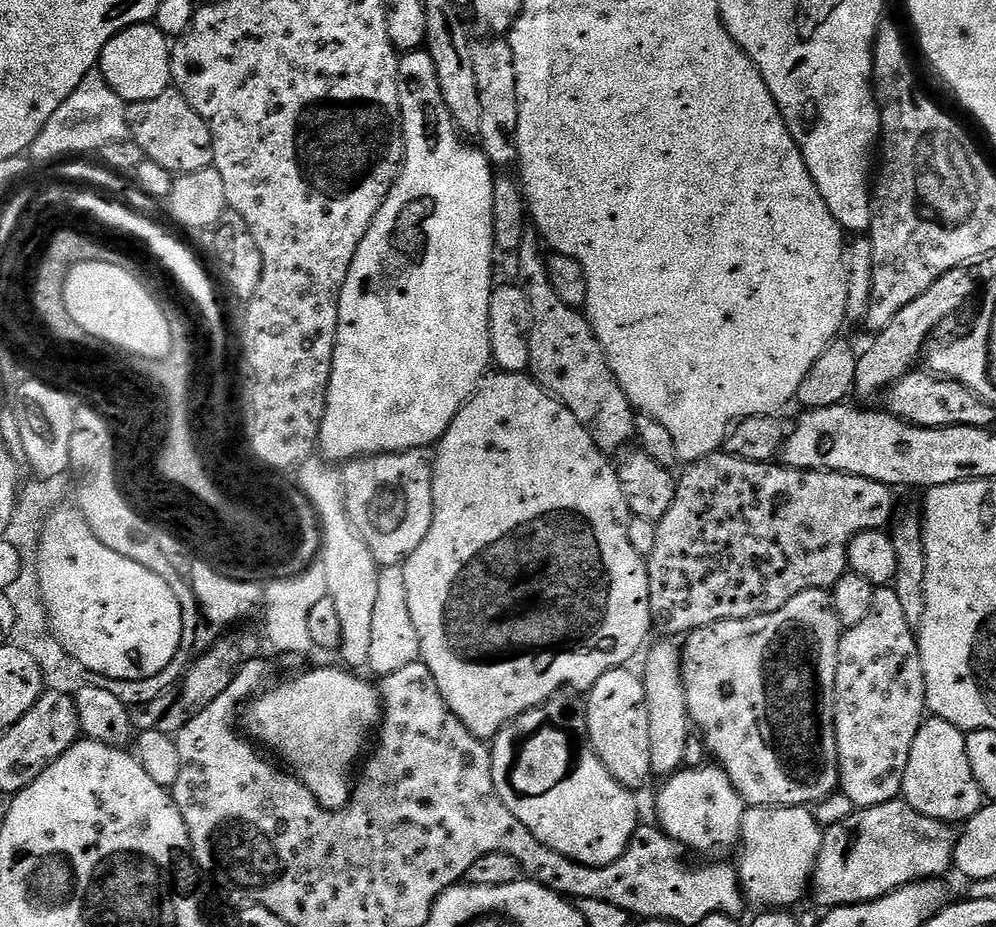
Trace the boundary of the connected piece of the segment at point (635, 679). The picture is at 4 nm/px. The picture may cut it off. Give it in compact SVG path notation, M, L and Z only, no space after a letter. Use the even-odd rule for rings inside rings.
M631 667L615 668L586 692L588 737L598 758L614 774L619 784L640 790L653 775L650 766L650 710L643 679L631 672ZM588 696L588 700L587 700Z

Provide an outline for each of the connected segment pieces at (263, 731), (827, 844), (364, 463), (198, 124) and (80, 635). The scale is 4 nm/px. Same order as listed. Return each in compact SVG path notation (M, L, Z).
M339 667L312 668L281 684L273 683L246 708L247 735L257 745L265 744L270 751L277 752L279 759L318 798L320 805L333 810L347 804L354 787L352 767L368 735L377 731L382 719L377 685L367 684L362 675L347 667Z
M897 798L880 806L861 808L853 815L823 831L823 844L810 881L810 894L821 909L867 904L920 880L939 879L953 867L957 833L947 821L928 818Z
M423 451L381 452L379 456L365 456L351 461L343 469L345 506L354 527L361 531L362 538L372 551L380 566L400 564L426 538L434 515L434 490L432 489L433 461L424 457Z
M169 86L158 98L129 103L126 122L129 137L141 147L144 159L158 162L162 170L185 176L194 170L212 167L214 146L210 126L175 87Z
M53 507L47 513L40 535L38 574L52 635L70 655L82 662L85 673L103 676L106 680L152 678L170 666L183 638L184 611L172 585L146 566L110 550L110 546L102 546L90 530L83 511L79 507L64 507Z

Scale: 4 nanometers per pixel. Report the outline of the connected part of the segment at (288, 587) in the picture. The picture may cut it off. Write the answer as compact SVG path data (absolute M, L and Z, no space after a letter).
M318 560L309 566L305 573L265 587L265 603L262 608L264 616L265 639L283 655L302 656L315 649L309 628L310 611L313 606L328 595L328 581L324 564Z

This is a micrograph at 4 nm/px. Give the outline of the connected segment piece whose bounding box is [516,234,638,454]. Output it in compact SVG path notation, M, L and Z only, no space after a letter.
M526 235L518 253L520 261L516 264L516 272L521 280L519 283L532 311L532 331L528 334L530 375L572 411L574 418L586 426L594 442L605 454L619 453L631 445L628 443L633 443L638 413L628 401L618 378L614 378L587 315L558 298L558 290L554 290L548 262L545 253L540 253L539 243L541 241L535 235Z

